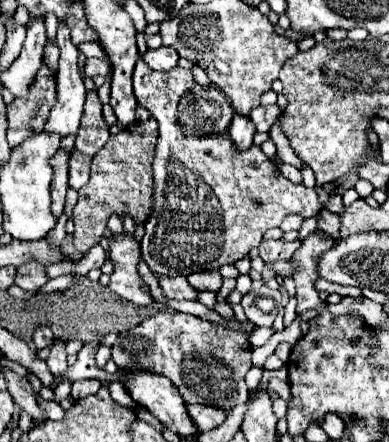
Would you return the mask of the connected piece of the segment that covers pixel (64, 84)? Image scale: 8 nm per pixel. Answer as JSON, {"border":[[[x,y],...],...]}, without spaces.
{"border":[[[59,22],[57,28],[57,46],[61,50],[61,58],[57,66],[57,104],[51,110],[45,130],[67,136],[79,130],[79,120],[83,116],[87,90],[77,68],[79,50],[75,44],[71,44],[67,24],[63,22]]]}

